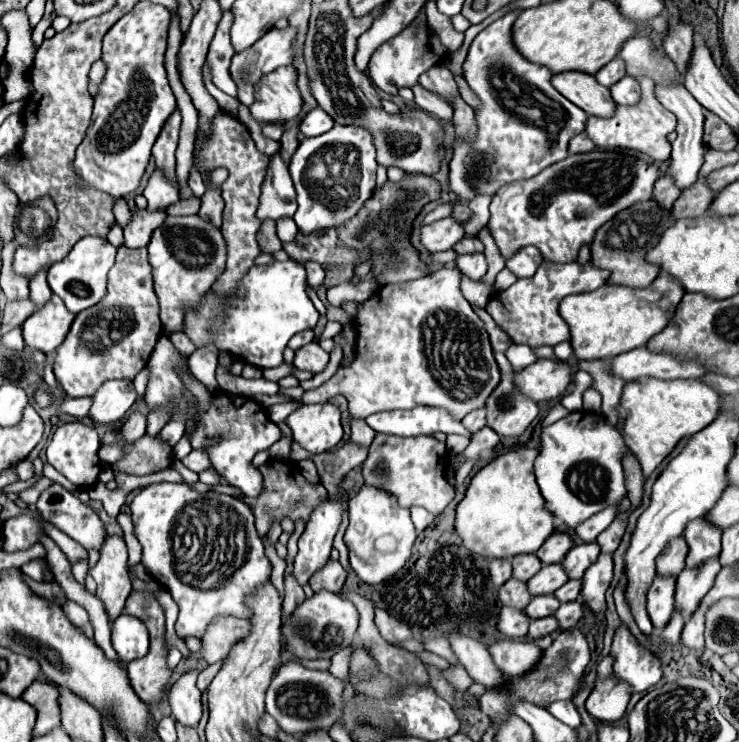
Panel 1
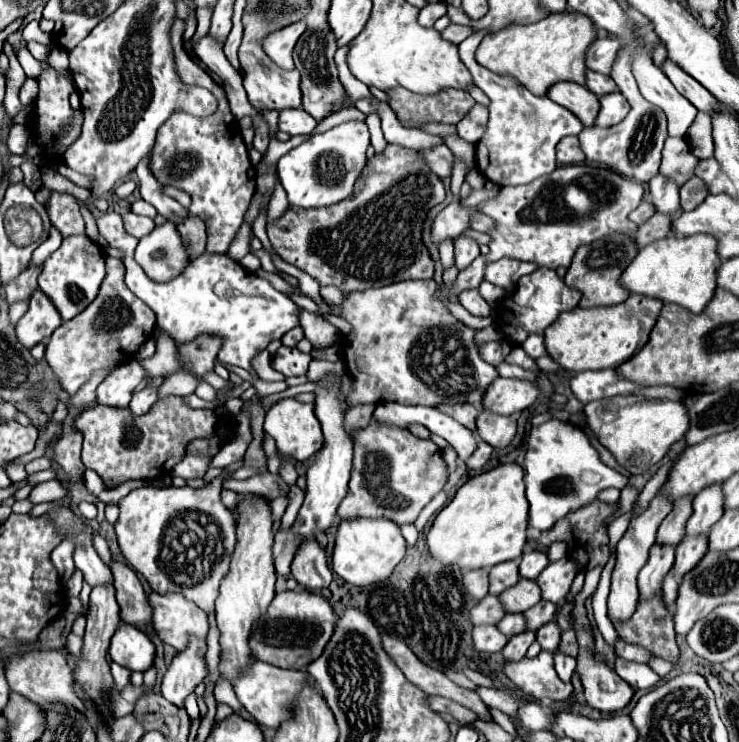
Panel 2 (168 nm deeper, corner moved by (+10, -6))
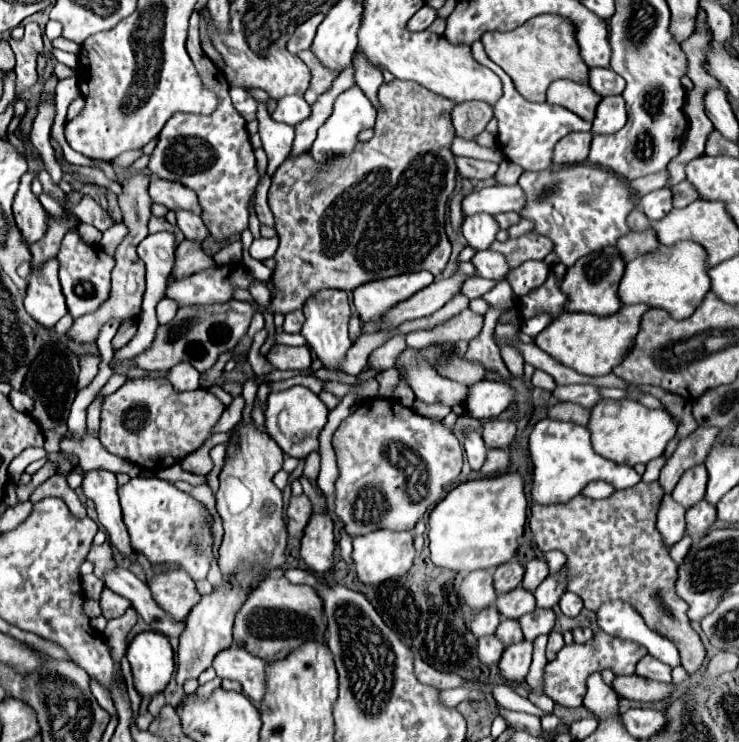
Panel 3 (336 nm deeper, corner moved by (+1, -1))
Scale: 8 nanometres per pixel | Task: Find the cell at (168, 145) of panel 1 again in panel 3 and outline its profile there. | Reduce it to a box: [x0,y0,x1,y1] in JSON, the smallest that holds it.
[177,210,209,242]

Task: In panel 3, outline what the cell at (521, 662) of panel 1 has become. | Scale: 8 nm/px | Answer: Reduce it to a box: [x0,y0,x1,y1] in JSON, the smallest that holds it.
[545,632,647,708]

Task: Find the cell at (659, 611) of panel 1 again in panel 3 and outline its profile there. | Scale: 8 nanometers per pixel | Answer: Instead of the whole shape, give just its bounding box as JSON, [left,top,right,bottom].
[657,494,685,546]

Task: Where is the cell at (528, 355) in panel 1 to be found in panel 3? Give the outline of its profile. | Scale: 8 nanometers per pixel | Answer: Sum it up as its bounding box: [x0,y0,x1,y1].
[533,370,557,392]

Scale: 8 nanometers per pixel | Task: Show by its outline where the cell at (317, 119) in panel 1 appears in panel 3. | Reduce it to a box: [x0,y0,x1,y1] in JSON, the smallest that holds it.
[271,96,311,126]

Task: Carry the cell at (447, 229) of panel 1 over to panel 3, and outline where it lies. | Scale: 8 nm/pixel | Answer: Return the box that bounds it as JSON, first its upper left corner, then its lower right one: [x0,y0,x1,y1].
[463,184,525,214]

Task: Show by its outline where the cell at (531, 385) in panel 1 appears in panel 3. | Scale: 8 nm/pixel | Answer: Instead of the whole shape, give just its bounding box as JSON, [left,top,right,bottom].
[463,380,515,420]

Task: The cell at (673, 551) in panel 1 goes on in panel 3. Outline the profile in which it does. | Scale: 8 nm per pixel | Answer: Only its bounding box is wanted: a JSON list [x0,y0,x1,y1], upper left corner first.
[673,464,707,508]

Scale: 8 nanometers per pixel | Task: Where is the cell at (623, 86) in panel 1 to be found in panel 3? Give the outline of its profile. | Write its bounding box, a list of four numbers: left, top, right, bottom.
[591,96,627,136]

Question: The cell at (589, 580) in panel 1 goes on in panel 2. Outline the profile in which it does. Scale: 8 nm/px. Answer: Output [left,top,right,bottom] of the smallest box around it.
[572,621,634,713]

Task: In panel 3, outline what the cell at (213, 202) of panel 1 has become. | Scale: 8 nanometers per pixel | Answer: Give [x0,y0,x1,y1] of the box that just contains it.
[171,240,215,280]

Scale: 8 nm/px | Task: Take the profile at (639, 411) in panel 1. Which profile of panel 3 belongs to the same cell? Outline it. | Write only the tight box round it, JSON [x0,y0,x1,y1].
[587,400,677,466]

